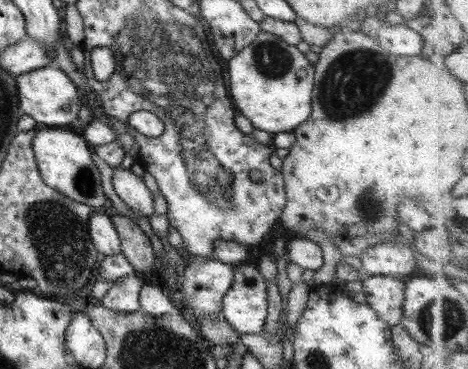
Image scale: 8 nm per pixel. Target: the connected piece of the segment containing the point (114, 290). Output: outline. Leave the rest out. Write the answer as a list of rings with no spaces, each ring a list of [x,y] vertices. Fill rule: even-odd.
[[[132,274],[124,276],[119,280],[110,283],[109,290],[101,300],[105,309],[115,313],[133,313],[140,310],[140,290],[145,282],[142,278]]]

